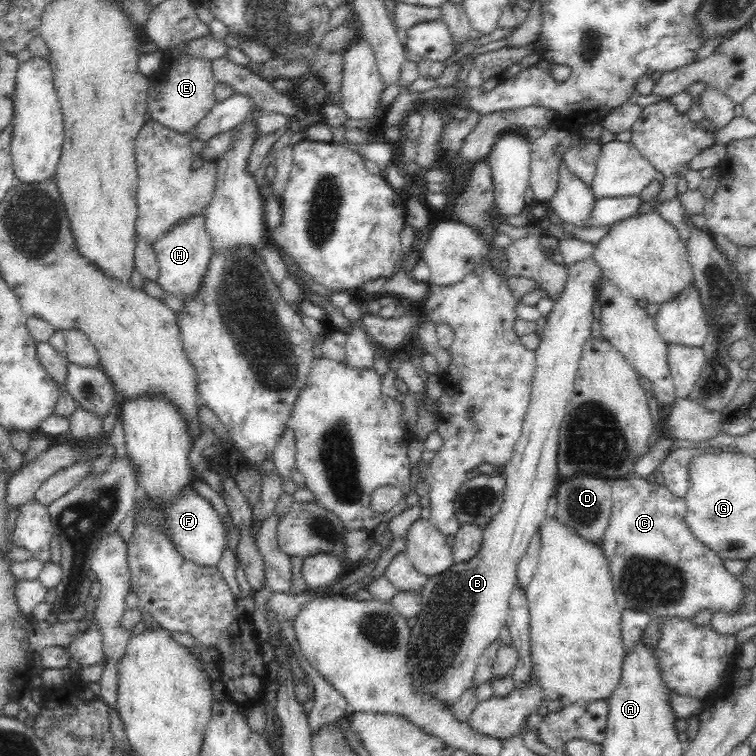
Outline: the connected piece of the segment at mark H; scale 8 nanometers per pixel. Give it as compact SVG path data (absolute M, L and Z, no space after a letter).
M205 213L188 215L180 219L153 244L159 265L159 275L156 281L165 291L176 295L180 300L195 295L210 262L210 256L213 254L210 235L206 231L204 222Z

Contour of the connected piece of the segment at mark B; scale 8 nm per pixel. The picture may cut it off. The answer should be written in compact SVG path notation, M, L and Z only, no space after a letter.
M591 257L580 260L568 268L567 282L554 301L553 309L547 314L547 322L540 342L535 349L535 371L531 386L528 408L523 420L519 439L512 451L512 460L503 472L506 479L504 504L501 512L483 529L483 544L476 556L466 562L456 563L448 570L428 577L421 593L421 612L416 616L417 624L411 628L408 651L409 676L412 677L412 690L435 698L442 706L452 706L454 702L473 686L476 664L484 649L499 638L502 626L506 625L509 600L517 583L517 566L524 556L532 538L538 532L546 516L547 504L555 497L557 487L562 482L557 466L559 428L566 414L566 406L572 396L573 384L581 359L584 341L591 336L592 302L596 300L595 282L601 276L601 269Z

